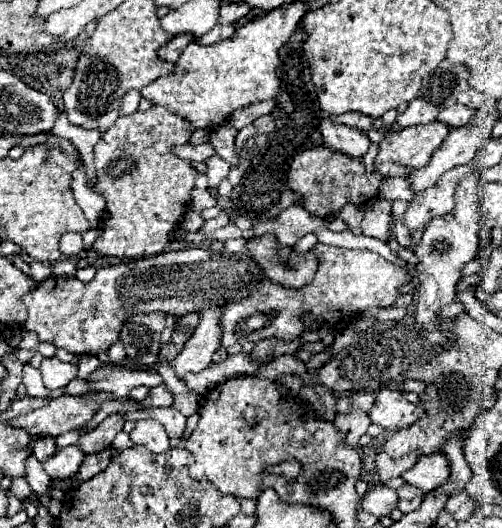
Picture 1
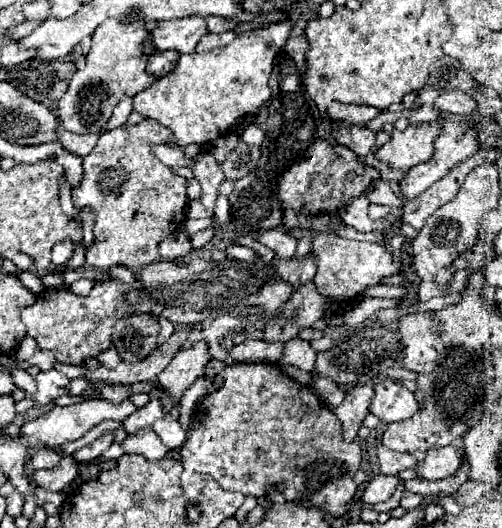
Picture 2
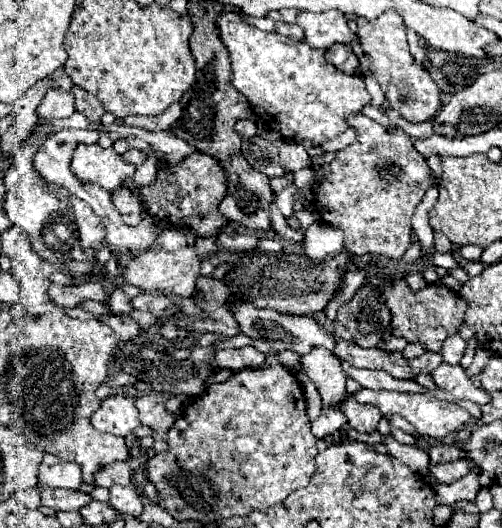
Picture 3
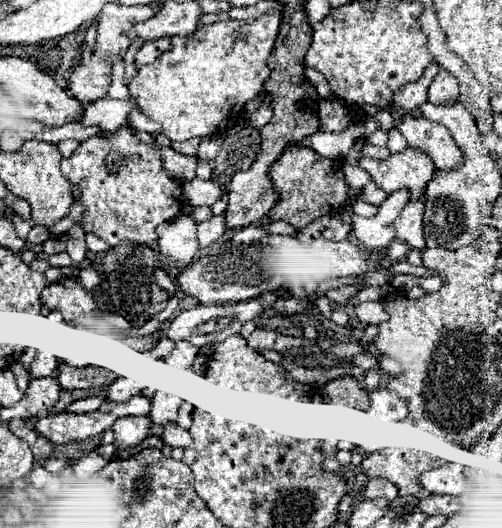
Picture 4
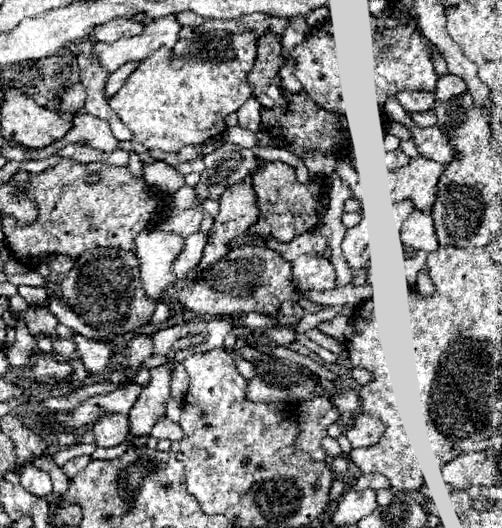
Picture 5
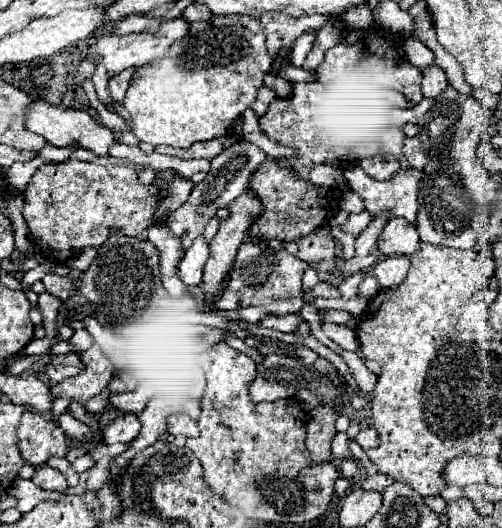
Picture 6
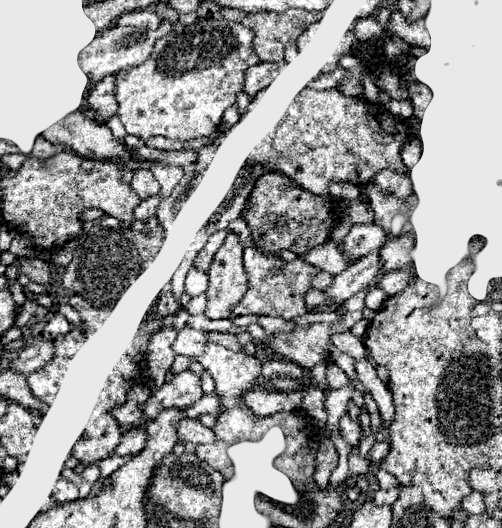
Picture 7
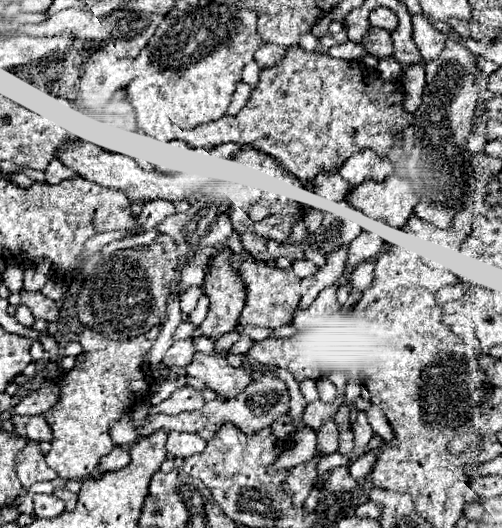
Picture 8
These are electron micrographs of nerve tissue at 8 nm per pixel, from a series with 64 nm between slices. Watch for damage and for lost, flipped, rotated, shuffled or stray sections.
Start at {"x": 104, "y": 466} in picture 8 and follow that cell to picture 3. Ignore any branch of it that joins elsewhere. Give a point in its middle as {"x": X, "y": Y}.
{"x": 363, "y": 418}

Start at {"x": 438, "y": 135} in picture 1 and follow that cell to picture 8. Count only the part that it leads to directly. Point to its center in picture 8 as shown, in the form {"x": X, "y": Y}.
{"x": 394, "y": 200}

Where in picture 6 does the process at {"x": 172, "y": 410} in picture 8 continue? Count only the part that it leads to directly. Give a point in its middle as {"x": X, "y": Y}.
{"x": 128, "y": 402}

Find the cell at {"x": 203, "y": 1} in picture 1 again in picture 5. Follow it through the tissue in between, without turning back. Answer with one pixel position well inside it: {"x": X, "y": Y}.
{"x": 165, "y": 31}

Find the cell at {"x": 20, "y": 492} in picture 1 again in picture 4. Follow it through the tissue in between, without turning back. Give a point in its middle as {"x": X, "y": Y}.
{"x": 13, "y": 516}

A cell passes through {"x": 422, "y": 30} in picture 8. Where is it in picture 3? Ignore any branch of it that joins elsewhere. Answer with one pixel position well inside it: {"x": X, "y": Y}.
{"x": 59, "y": 104}

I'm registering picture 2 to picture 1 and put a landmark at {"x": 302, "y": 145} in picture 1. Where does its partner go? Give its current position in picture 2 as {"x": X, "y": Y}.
{"x": 298, "y": 155}

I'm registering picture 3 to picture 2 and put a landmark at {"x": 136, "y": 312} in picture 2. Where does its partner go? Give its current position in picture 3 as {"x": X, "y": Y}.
{"x": 361, "y": 302}

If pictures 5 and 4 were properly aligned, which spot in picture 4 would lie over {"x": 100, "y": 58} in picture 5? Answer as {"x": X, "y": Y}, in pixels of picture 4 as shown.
{"x": 115, "y": 41}

